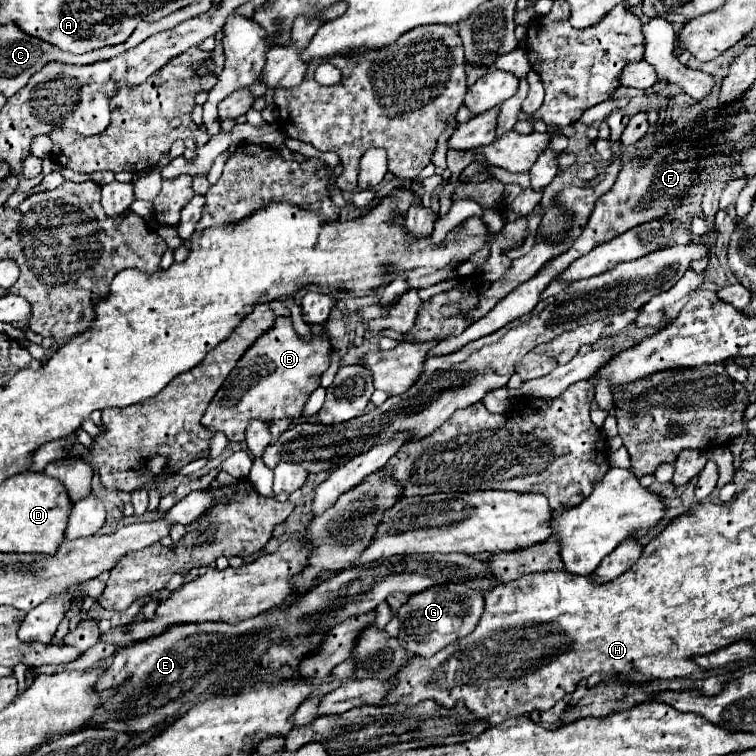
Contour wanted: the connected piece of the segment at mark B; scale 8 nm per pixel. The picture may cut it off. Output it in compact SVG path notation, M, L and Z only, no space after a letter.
M340 309L330 311L330 317L322 325L322 333L312 335L310 341L304 341L294 331L290 317L276 317L274 325L246 349L242 359L238 359L236 367L226 377L224 385L206 409L202 425L222 431L230 441L242 441L250 419L296 421L308 395L320 387L320 375L330 367L332 343L344 335L346 315Z

